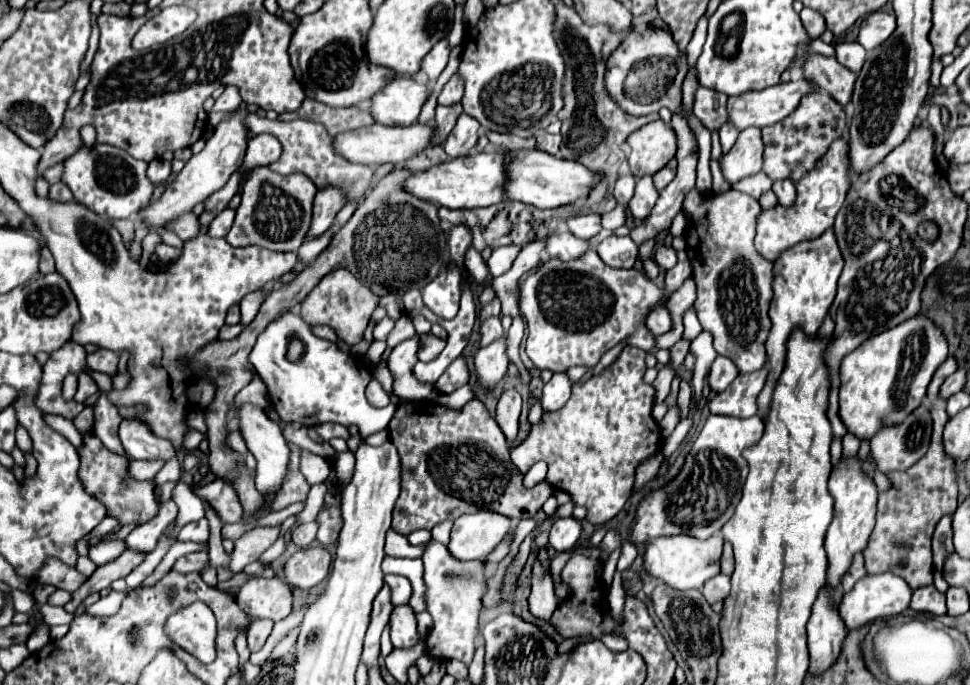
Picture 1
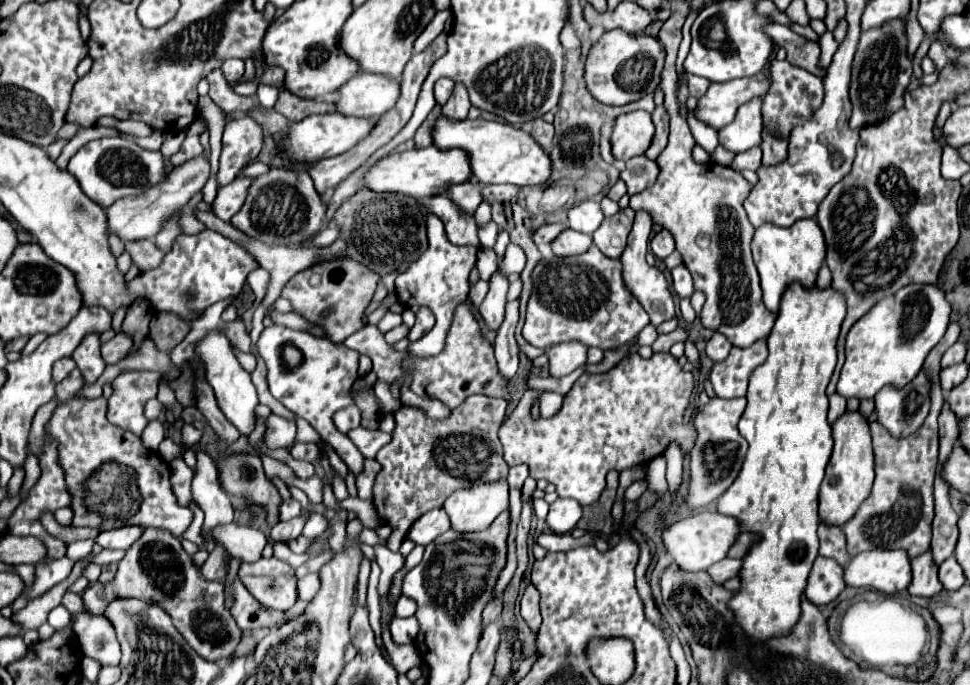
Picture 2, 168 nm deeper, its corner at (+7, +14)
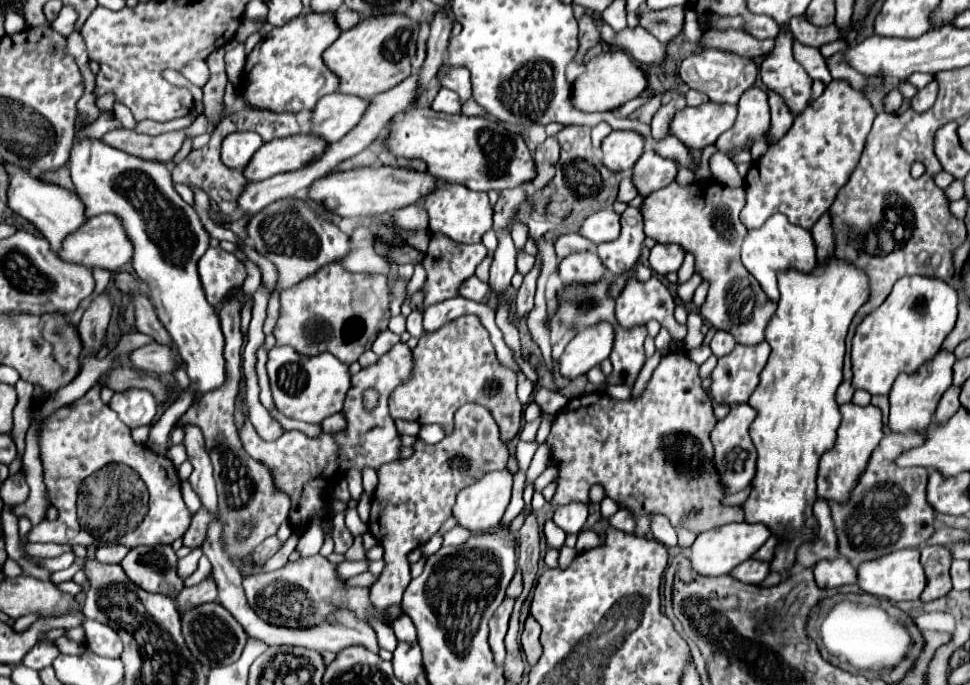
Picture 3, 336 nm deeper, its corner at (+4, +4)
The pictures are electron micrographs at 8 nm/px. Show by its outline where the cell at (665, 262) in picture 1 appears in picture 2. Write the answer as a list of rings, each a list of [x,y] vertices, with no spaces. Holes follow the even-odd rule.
[[[661,230],[659,234],[655,234],[653,240],[651,240],[651,250],[659,260],[667,258],[675,250],[675,240],[673,240],[671,232],[669,230]]]

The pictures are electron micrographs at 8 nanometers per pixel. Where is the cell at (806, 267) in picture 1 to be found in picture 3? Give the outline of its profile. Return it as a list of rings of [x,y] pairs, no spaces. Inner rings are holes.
[[[774,214],[762,228],[750,230],[744,244],[742,244],[742,264],[748,272],[754,274],[754,278],[760,282],[764,294],[778,302],[778,282],[776,276],[782,270],[800,270],[800,272],[812,272],[814,266],[818,266],[816,260],[816,242],[812,234],[800,226],[790,224],[784,214]]]

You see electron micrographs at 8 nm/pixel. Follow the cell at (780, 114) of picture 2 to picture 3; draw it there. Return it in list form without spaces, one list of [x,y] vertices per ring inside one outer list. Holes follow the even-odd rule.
[[[778,34],[776,48],[760,64],[760,78],[768,90],[782,96],[792,116],[802,114],[812,100],[812,78],[794,60],[790,34]]]

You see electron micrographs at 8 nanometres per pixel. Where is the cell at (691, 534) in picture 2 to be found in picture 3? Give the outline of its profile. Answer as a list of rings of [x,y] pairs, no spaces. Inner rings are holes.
[[[730,522],[714,530],[702,532],[692,544],[690,564],[692,570],[704,576],[724,576],[730,574],[740,562],[748,560],[766,540],[770,538],[770,530],[764,524],[746,524],[746,522]]]

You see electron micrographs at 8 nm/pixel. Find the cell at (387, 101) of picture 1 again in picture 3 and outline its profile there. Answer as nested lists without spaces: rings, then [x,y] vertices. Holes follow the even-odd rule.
[[[328,94],[320,98],[312,116],[312,134],[324,136],[326,142],[338,142],[346,136],[364,116],[368,100],[352,94]]]

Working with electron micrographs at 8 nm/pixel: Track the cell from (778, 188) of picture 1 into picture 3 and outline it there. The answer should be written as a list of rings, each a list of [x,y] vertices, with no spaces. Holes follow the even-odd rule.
[[[768,90],[768,98],[770,98],[770,112],[772,112],[772,124],[768,130],[768,144],[772,146],[774,142],[780,142],[780,136],[784,136],[788,132],[788,128],[792,126],[792,114],[788,112],[788,108],[784,106],[784,102],[778,98],[778,94],[772,94]]]

